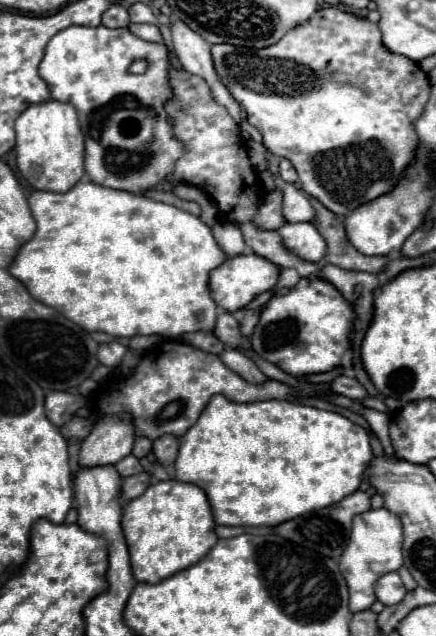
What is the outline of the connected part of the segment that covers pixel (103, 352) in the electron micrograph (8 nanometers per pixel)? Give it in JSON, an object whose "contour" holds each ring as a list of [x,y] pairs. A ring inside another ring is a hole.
{"contour":[[[110,341],[110,343],[102,343],[100,347],[98,347],[98,361],[102,363],[102,365],[106,365],[106,367],[118,367],[120,365],[120,361],[122,361],[122,357],[124,357],[124,353],[126,353],[126,347],[124,345],[120,345],[118,341]]]}

